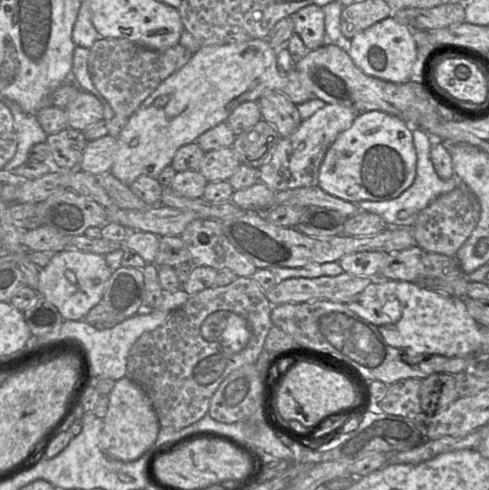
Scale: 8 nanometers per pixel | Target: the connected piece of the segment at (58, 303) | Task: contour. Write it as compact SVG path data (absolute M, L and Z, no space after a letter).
M62 250L54 253L47 266L40 269L37 292L59 310L64 320L79 321L101 302L111 275L104 256L79 250Z

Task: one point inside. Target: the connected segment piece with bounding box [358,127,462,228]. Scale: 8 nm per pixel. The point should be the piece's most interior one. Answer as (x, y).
(401, 212)

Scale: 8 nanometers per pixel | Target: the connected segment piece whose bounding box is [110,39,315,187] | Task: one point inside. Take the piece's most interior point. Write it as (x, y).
(203, 93)

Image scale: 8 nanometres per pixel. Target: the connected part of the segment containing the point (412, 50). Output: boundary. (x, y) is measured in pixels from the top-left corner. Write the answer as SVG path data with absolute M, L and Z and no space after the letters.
M387 17L356 34L351 39L349 55L354 64L369 76L394 83L406 83L414 78L417 60L414 31L395 17Z

